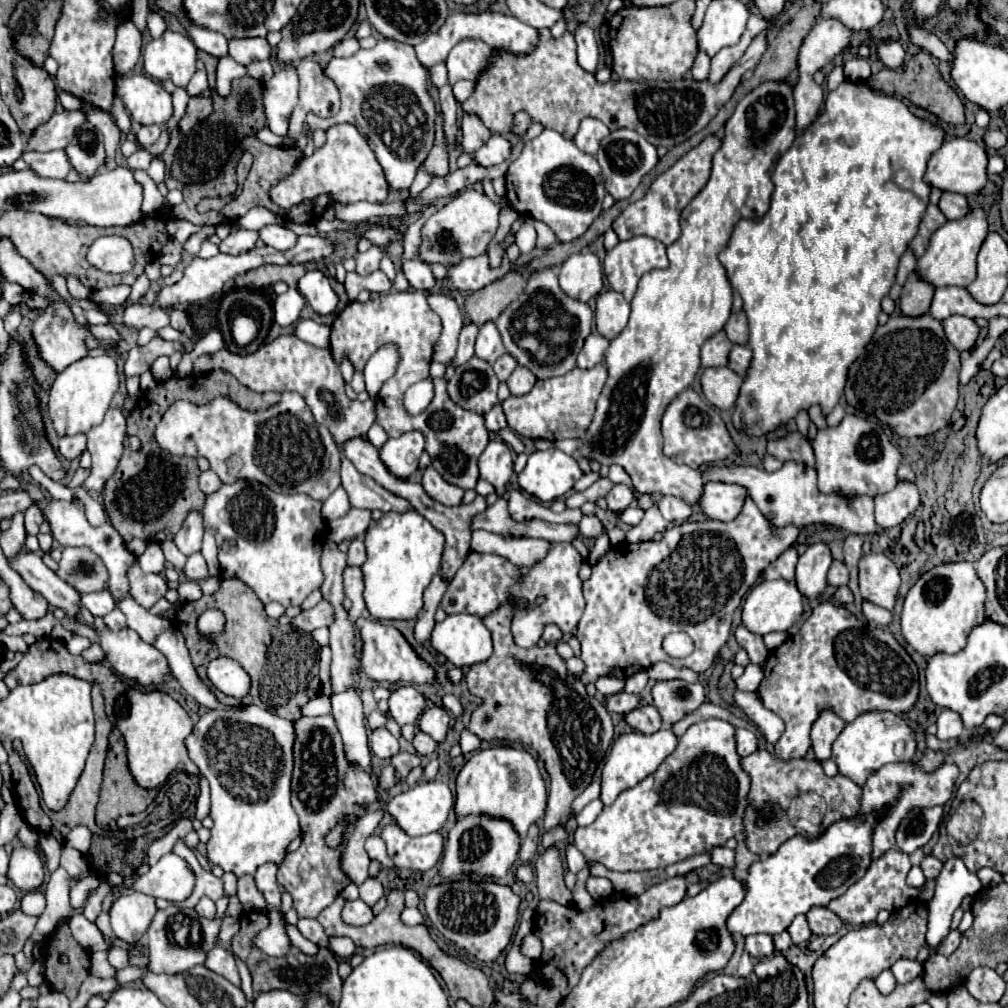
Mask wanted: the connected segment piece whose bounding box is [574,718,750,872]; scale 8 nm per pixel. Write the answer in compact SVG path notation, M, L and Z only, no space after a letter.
M704 720L692 724L684 736L680 736L676 750L658 766L654 774L638 782L634 788L624 790L612 806L606 806L602 814L586 828L578 828L574 844L588 858L604 864L608 870L652 870L666 868L670 864L688 860L714 846L724 844L728 838L744 832L744 812L748 806L750 776L742 768L742 758L736 752L736 728L726 720Z

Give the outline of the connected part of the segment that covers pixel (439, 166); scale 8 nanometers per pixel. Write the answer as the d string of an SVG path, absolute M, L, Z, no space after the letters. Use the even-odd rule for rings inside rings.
M438 112L438 116L436 116L436 140L424 162L424 170L432 176L448 174L448 142L446 142L446 134L444 134L444 114L442 112Z

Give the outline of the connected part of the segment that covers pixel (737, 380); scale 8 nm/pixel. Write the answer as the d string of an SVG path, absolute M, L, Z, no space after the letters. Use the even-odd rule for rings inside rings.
M726 366L706 368L702 372L700 384L702 384L702 394L712 406L720 410L732 410L742 386L742 378L736 372L728 370Z

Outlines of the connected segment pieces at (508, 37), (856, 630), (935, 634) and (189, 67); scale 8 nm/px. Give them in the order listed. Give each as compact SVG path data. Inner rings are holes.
M458 10L458 12L452 12L446 18L446 22L442 24L442 28L438 32L430 34L426 40L416 44L414 50L416 50L416 56L422 62L422 66L432 68L436 62L446 60L446 56L448 56L448 52L452 50L454 44L458 44L462 40L468 40L468 38L482 40L492 48L502 48L502 50L508 50L512 54L528 54L528 50L536 48L536 28L520 22L514 16L494 12L494 10L480 10L480 12L462 12L462 10Z
M820 602L798 634L766 658L758 696L786 724L786 732L776 742L776 756L794 760L804 758L810 750L810 728L824 710L834 712L844 722L870 710L908 712L918 698L918 668L890 632L882 628L872 632L844 606Z
M970 562L936 566L922 574L906 594L902 610L902 634L906 642L926 658L940 652L956 654L966 648L970 630L986 620L984 600L986 588Z
M166 30L158 40L150 40L143 50L144 69L153 79L170 80L188 86L196 72L196 46L182 34Z

